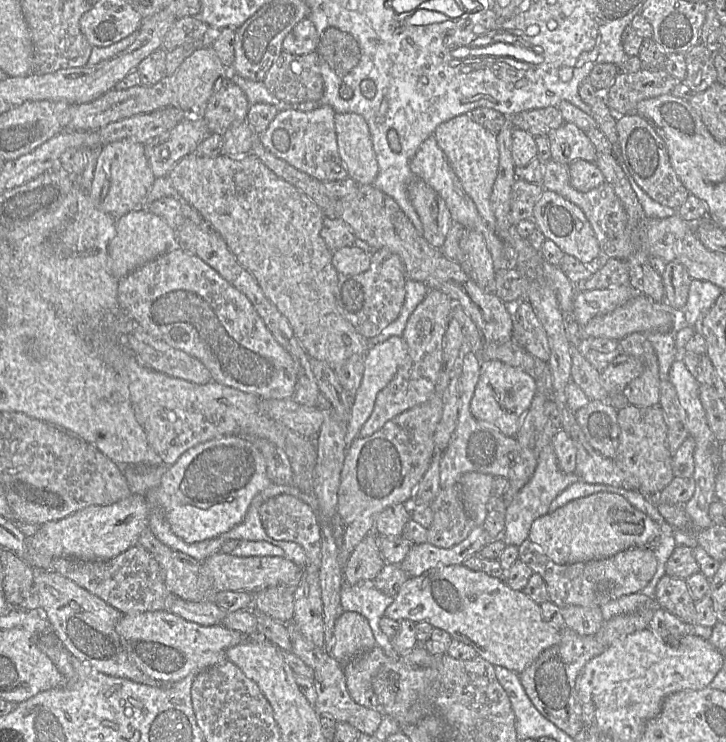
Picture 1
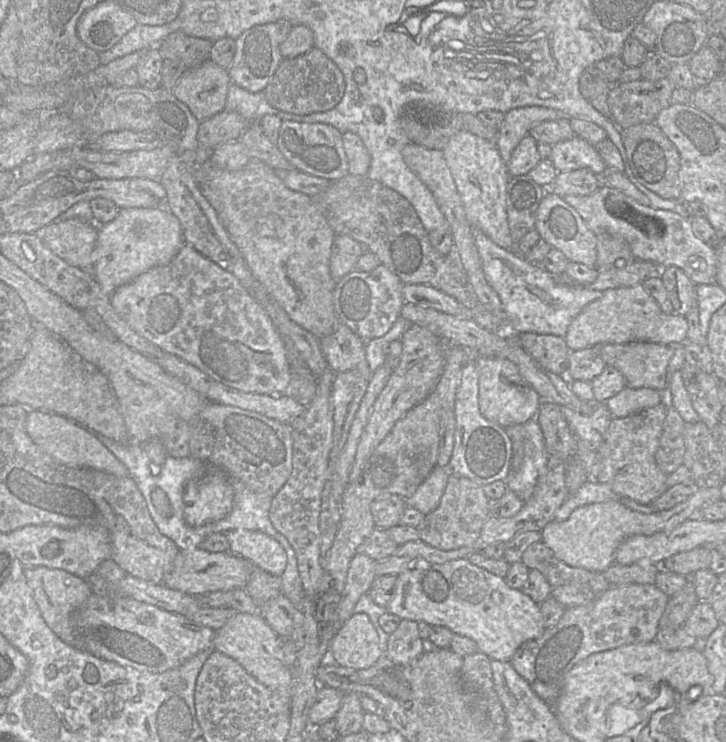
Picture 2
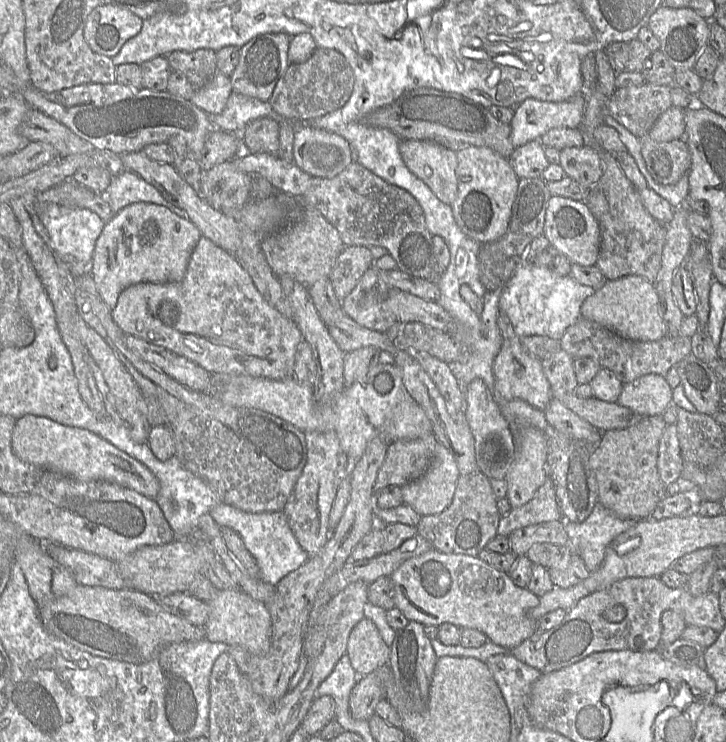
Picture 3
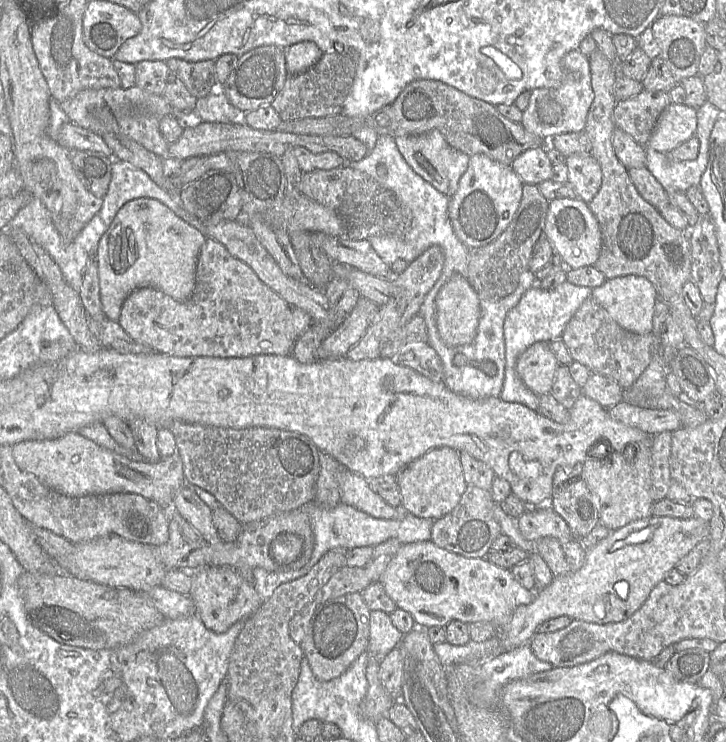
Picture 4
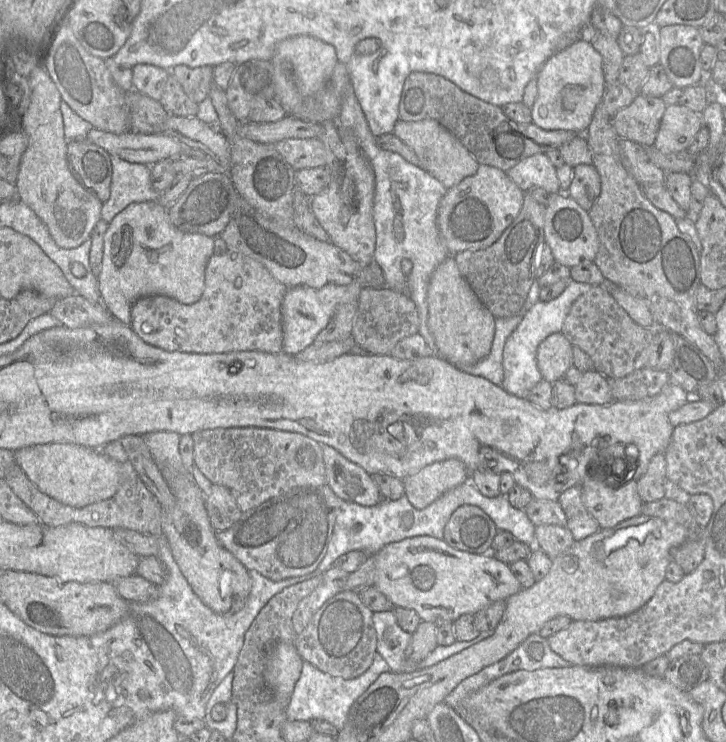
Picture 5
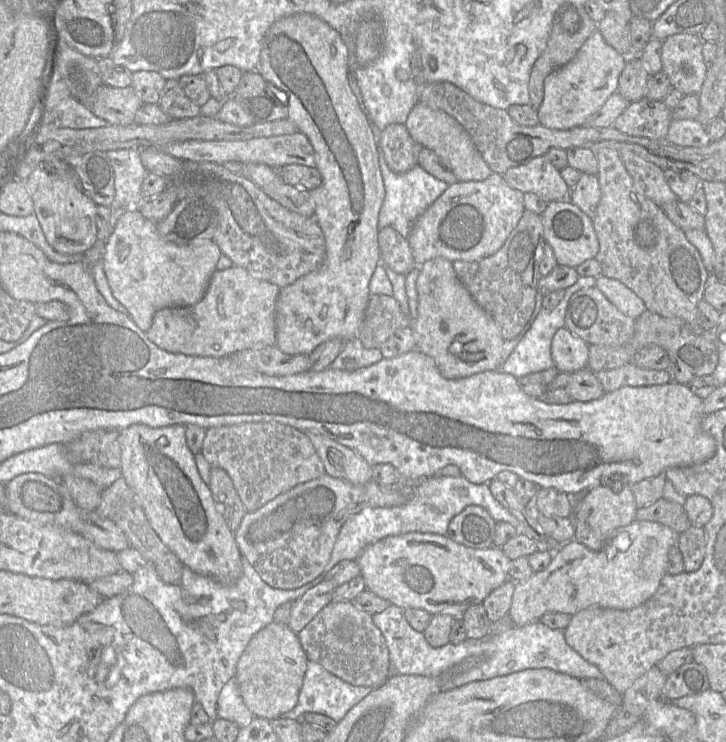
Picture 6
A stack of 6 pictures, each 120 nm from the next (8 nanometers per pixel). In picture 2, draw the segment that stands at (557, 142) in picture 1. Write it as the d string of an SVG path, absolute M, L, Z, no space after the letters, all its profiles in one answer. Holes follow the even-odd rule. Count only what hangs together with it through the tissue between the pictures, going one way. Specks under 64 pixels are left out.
M576 135L570 140L552 145L552 156L558 172L587 168L599 176L607 168L596 148Z

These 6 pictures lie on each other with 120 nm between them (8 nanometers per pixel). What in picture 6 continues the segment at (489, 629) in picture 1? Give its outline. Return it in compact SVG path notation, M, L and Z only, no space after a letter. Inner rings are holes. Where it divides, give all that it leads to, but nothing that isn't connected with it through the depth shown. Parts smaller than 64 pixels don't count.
M409 532L388 536L368 545L357 558L366 589L402 609L423 609L431 615L449 614L460 618L464 611L480 604L509 579L510 560L501 548L474 549L458 544L447 535Z

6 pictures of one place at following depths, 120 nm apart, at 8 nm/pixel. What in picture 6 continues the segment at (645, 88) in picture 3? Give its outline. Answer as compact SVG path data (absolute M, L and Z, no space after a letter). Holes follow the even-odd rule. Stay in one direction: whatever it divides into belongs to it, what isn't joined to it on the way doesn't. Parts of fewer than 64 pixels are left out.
M644 97L630 103L613 127L628 136L661 140L666 139L672 120L672 110L663 101Z

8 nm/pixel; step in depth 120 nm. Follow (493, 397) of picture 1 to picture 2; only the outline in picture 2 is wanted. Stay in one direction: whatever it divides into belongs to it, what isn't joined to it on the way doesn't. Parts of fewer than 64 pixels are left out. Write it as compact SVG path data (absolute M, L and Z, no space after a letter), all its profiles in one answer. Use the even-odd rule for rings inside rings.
M484 358L478 362L480 363L479 410L487 420L506 429L536 417L542 399L520 375L515 363L505 358Z

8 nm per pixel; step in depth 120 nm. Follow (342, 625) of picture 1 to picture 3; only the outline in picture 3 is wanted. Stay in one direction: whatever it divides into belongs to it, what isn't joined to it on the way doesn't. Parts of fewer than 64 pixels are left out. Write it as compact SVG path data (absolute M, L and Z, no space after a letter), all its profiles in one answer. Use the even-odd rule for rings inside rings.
M364 617L353 627L345 654L361 677L388 666L390 647L384 642L376 625Z

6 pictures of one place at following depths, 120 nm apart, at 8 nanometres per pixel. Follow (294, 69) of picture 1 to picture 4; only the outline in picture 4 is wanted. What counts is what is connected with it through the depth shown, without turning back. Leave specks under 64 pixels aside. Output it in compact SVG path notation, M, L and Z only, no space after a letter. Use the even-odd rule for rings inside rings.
M354 49L323 53L317 63L304 72L289 75L271 105L283 122L337 115L341 113L354 82L359 54Z

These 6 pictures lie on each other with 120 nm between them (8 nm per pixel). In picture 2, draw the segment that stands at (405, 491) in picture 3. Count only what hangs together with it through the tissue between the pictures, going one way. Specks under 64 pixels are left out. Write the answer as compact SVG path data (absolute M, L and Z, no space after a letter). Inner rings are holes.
M449 465L436 466L419 485L414 494L405 499L406 505L419 510L425 515L435 510L440 504L450 475Z

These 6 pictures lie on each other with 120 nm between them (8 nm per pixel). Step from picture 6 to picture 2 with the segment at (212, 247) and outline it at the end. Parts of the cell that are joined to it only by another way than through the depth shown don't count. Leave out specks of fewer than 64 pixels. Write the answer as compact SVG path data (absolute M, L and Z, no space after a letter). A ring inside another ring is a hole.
M165 205L121 209L109 223L99 225L93 276L107 296L148 270L169 264L184 246L179 219Z

